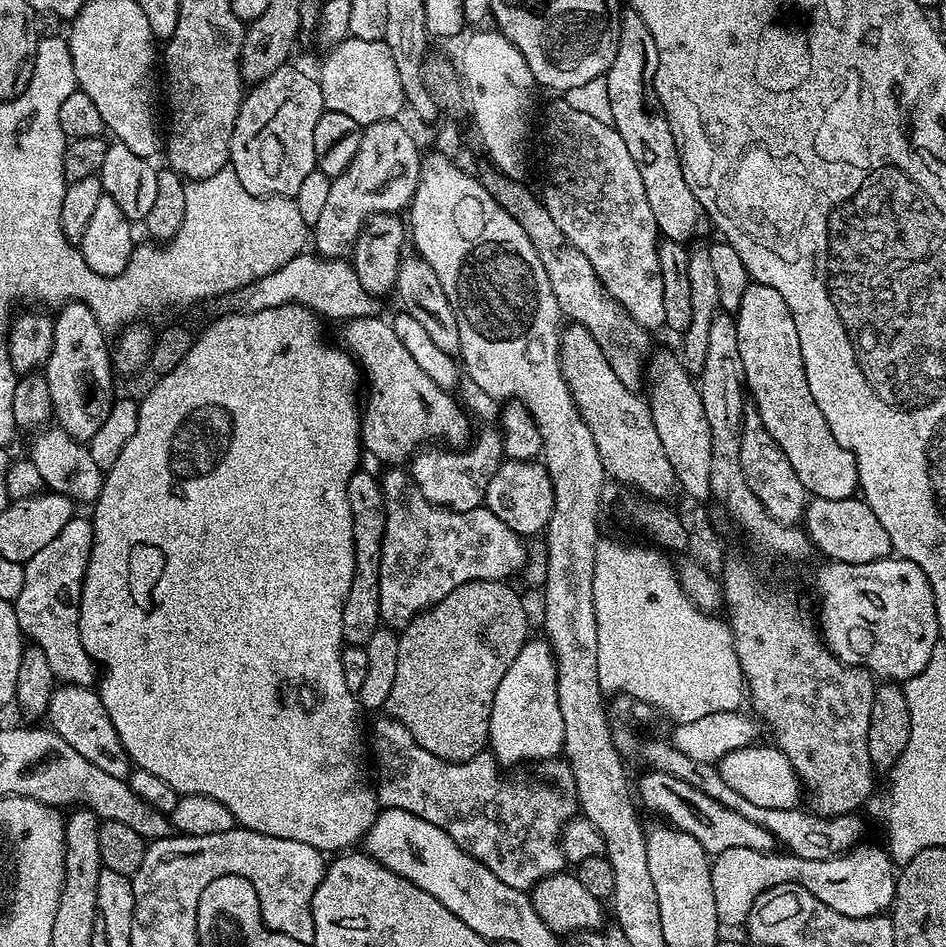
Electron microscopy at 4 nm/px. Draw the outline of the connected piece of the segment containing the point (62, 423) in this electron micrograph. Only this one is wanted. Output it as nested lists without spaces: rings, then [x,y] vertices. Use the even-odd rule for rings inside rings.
[[[73,302],[65,304],[55,313],[54,323],[54,346],[50,350],[50,358],[42,369],[42,374],[48,380],[50,386],[50,402],[52,403],[52,415],[55,423],[66,432],[72,439],[87,442],[98,434],[102,422],[110,414],[114,403],[112,396],[112,376],[114,377],[114,365],[112,352],[110,351],[110,340],[106,337],[106,330],[98,322],[98,318],[90,310],[90,306]]]

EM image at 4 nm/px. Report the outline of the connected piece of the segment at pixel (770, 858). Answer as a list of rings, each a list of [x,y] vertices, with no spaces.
[[[859,845],[845,854],[828,860],[807,860],[789,852],[762,852],[749,847],[724,850],[711,861],[711,885],[714,889],[715,910],[723,927],[740,927],[747,921],[752,909],[766,894],[782,887],[799,887],[810,891],[814,898],[844,917],[860,918],[879,916],[892,905],[896,895],[896,872],[891,857],[881,848]]]

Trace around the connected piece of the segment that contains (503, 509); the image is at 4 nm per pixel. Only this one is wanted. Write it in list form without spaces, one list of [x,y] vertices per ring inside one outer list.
[[[505,459],[494,478],[490,478],[484,504],[521,538],[536,536],[539,532],[541,535],[547,529],[550,514],[554,510],[554,486],[550,482],[550,474],[543,463]]]

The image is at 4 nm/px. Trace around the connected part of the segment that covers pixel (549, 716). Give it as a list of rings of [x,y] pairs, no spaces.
[[[529,638],[518,650],[518,658],[506,670],[498,691],[494,693],[494,706],[490,710],[488,742],[490,751],[501,765],[524,766],[527,760],[543,762],[561,755],[564,747],[562,710],[558,706],[556,657],[547,639]]]

